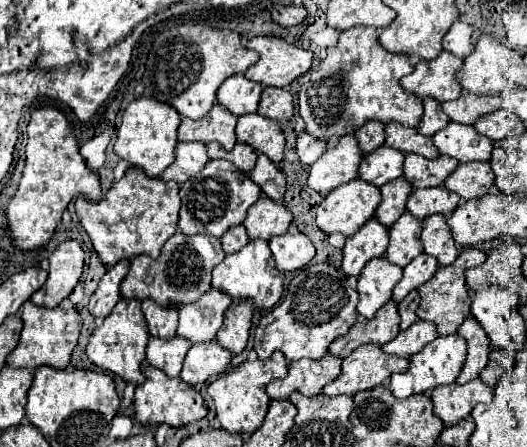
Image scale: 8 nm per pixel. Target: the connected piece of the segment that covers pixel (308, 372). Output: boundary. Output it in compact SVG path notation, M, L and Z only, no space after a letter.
M327 353L323 359L301 359L289 363L289 373L283 379L273 379L267 385L267 395L271 399L287 399L293 391L301 391L311 397L321 393L321 389L339 377L343 359Z

